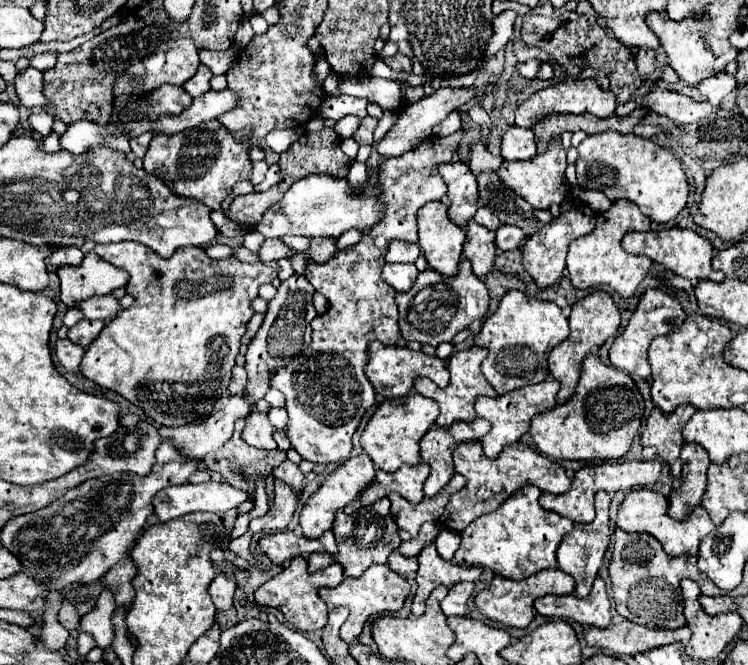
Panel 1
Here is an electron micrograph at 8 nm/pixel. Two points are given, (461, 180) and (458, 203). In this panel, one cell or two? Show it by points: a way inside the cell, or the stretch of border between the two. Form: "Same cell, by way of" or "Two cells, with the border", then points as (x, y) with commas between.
Same cell, by way of (458, 192)

